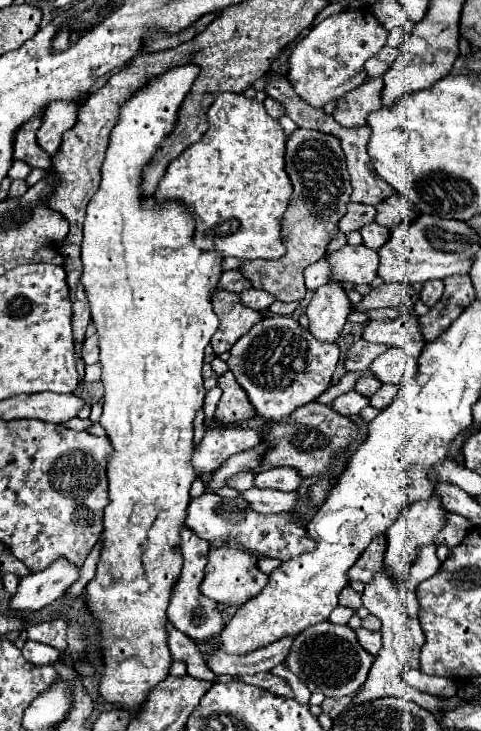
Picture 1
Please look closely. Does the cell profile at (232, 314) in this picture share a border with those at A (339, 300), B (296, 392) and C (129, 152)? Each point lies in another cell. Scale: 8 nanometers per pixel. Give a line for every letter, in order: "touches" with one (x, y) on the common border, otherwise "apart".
A: apart
B: touches (242, 335)
C: touches (216, 316)

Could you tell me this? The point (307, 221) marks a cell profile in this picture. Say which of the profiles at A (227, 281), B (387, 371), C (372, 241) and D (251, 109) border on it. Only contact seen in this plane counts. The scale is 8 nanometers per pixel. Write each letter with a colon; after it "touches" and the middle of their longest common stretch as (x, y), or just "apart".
A: touches (244, 277)
B: apart
C: apart
D: touches (282, 213)

